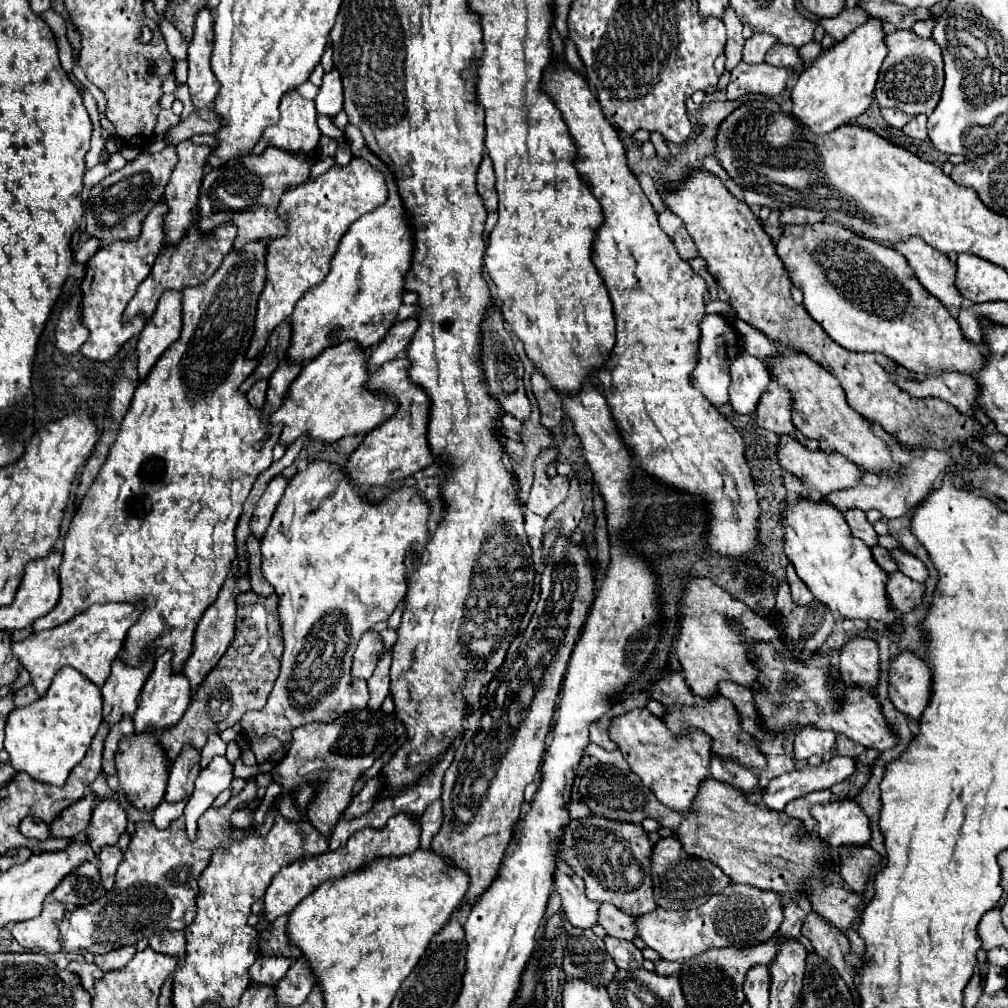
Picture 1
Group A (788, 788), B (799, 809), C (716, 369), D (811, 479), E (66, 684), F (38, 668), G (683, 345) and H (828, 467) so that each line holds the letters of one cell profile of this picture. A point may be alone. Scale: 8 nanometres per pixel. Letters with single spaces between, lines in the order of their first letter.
A
B
C
D H
E
F
G

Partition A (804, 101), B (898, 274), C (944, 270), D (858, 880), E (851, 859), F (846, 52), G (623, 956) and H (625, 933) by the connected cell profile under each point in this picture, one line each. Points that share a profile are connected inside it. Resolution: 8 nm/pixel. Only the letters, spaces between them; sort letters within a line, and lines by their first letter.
A F
B
C
D E
G
H

